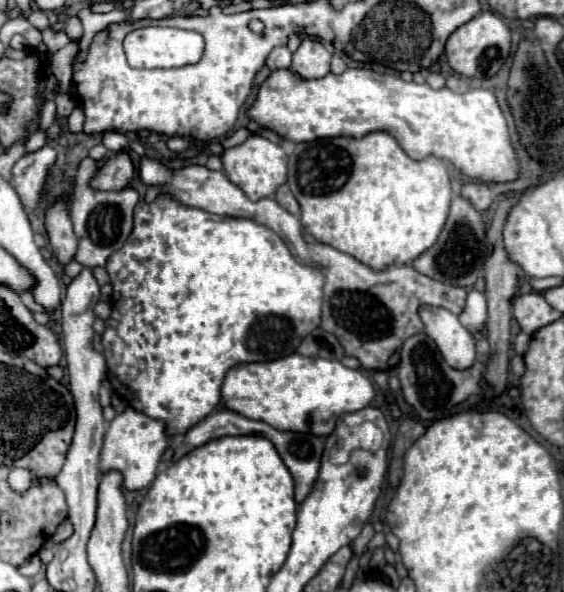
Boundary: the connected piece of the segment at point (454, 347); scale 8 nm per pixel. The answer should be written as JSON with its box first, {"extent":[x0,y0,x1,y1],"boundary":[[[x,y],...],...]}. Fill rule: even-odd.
{"extent":[420,305,476,369],"boundary":[[[424,305],[420,307],[420,319],[424,323],[424,333],[436,341],[444,361],[456,369],[468,369],[476,361],[474,337],[460,323],[458,315],[442,307]]]}

